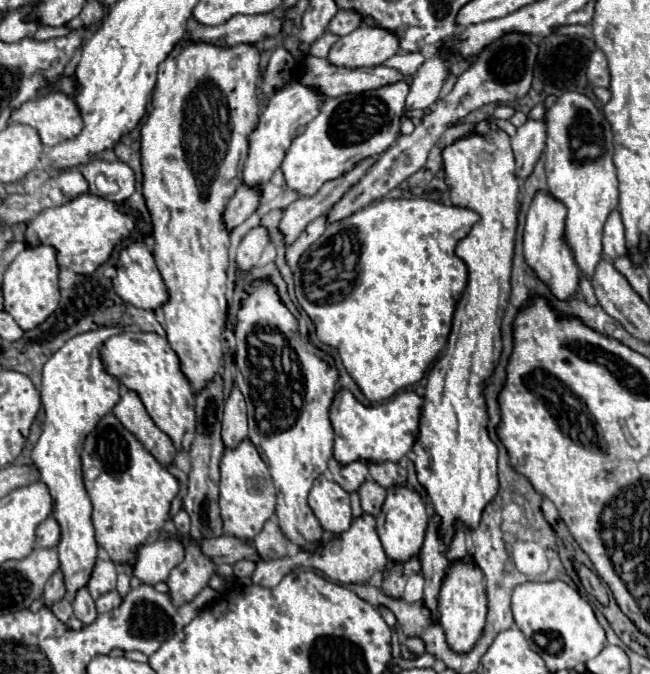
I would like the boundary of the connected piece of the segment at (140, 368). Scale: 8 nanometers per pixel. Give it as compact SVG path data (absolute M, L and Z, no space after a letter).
M120 333L102 345L102 361L108 373L118 377L126 389L132 389L140 395L148 415L158 429L168 433L176 451L190 451L196 435L194 391L180 369L178 355L172 351L168 341L156 333Z

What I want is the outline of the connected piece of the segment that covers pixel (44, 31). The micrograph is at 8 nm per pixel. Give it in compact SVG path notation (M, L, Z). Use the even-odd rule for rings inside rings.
M38 27L38 31L34 33L34 39L36 41L48 41L48 39L62 37L62 35L68 35L68 33L70 33L68 27Z

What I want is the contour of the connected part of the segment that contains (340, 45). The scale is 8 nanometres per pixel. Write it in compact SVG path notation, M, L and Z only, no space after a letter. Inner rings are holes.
M358 27L356 31L340 37L330 53L328 61L336 67L360 69L360 67L378 67L386 59L398 55L398 37L380 27Z

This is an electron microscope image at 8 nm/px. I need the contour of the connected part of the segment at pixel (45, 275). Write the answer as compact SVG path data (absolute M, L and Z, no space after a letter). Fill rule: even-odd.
M48 245L28 247L18 253L18 257L8 265L4 271L4 283L2 283L2 295L4 295L4 311L14 317L14 321L20 325L20 329L30 331L44 323L60 301L58 291L58 263L56 263L56 251Z

